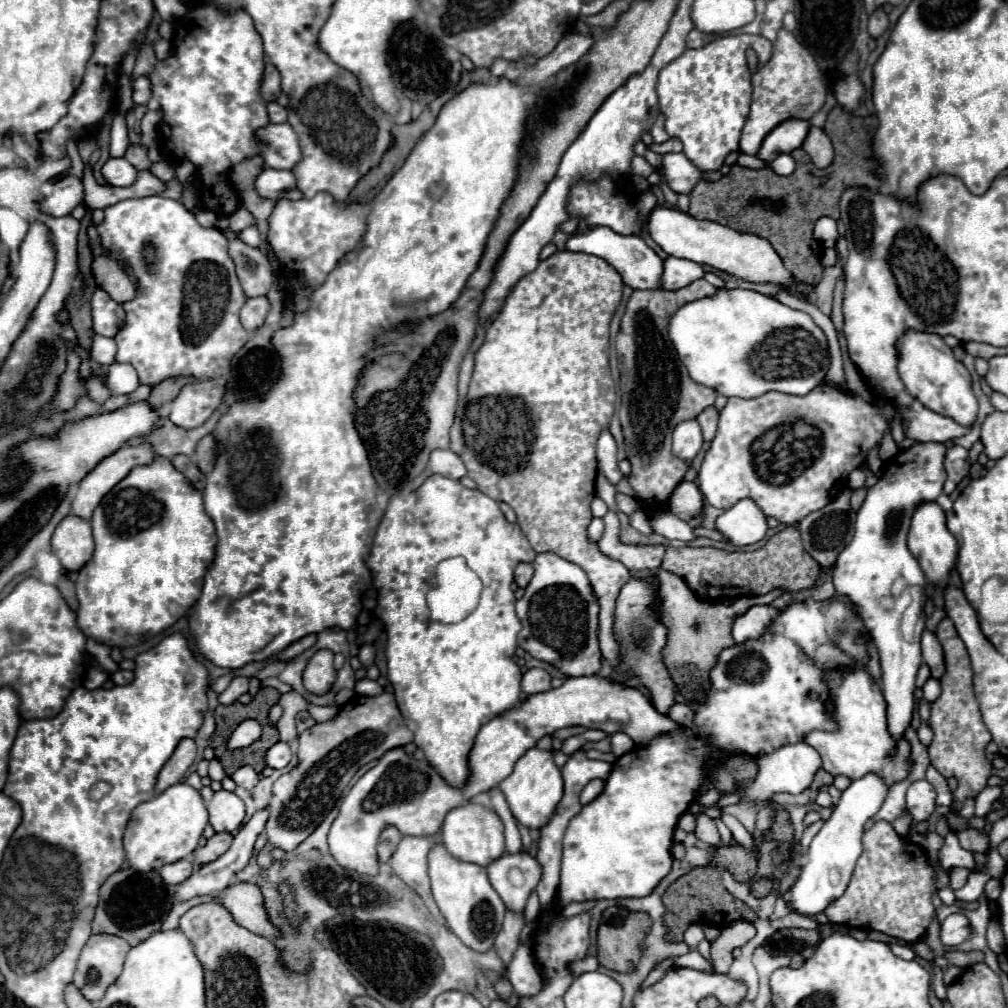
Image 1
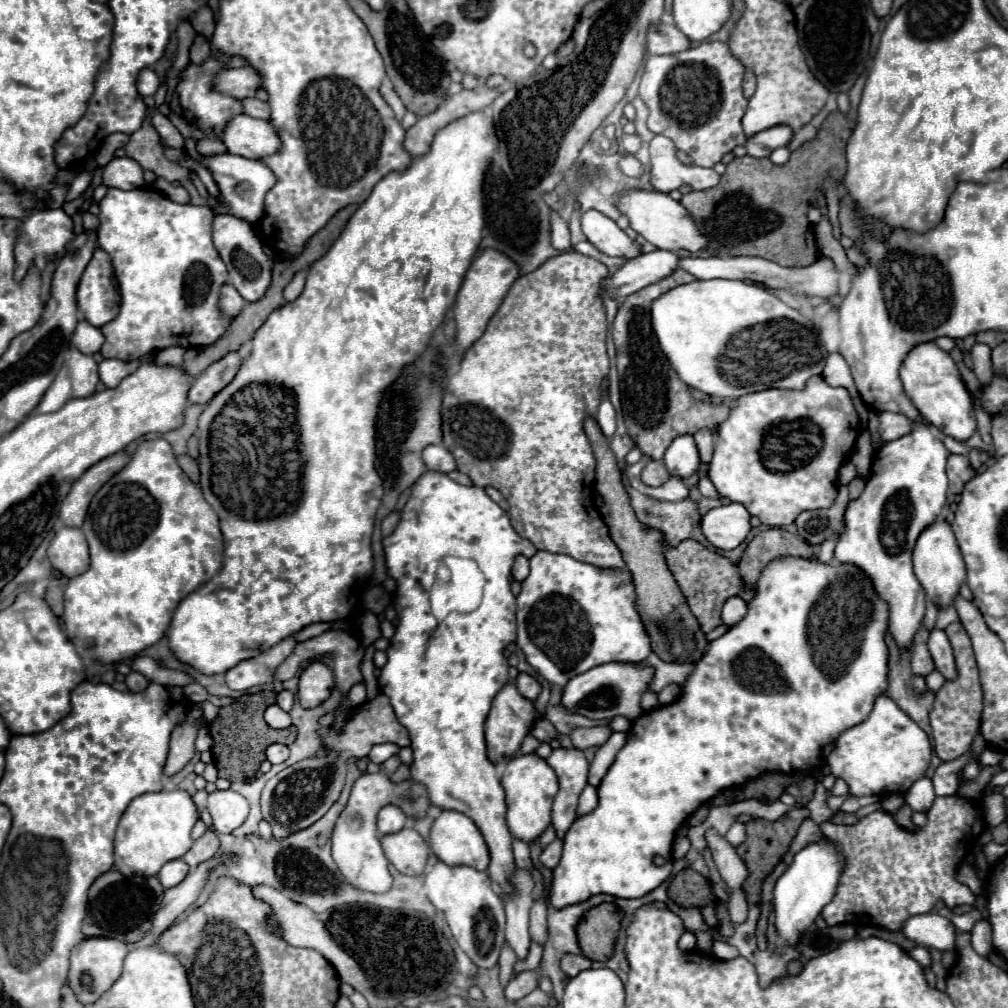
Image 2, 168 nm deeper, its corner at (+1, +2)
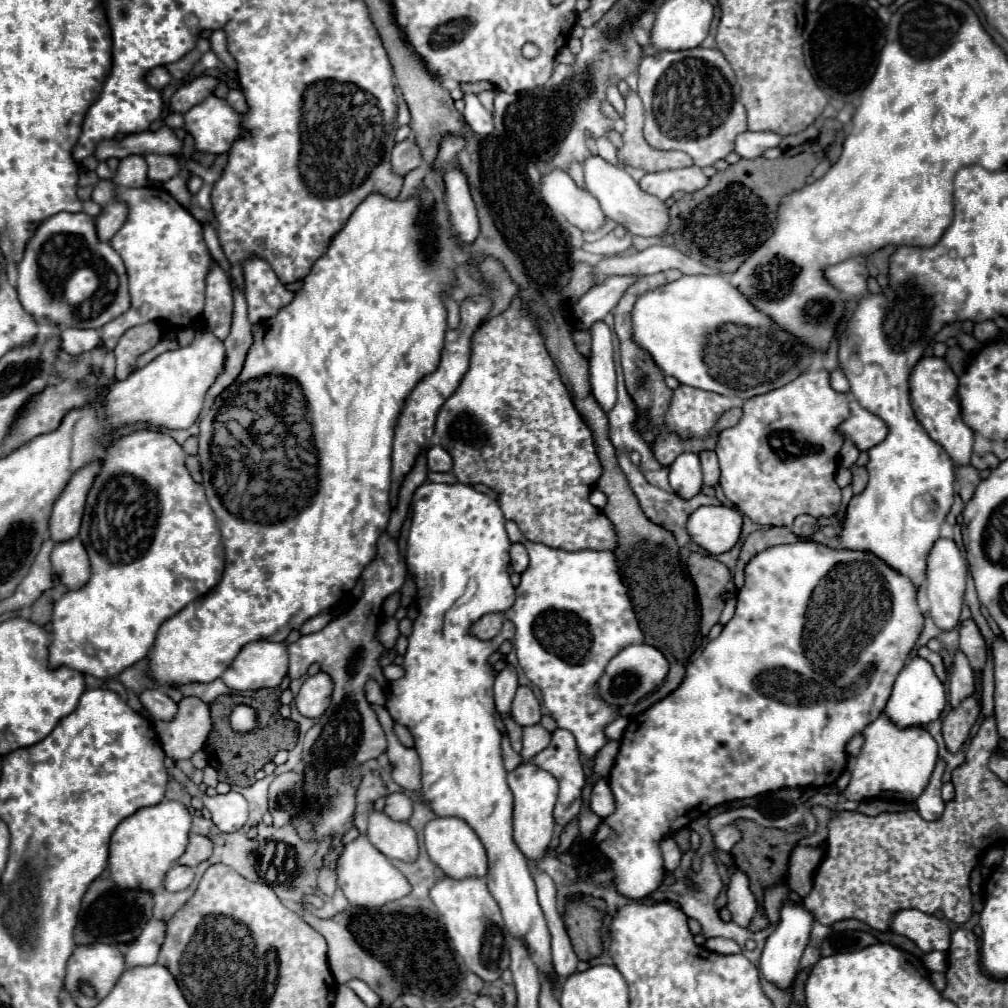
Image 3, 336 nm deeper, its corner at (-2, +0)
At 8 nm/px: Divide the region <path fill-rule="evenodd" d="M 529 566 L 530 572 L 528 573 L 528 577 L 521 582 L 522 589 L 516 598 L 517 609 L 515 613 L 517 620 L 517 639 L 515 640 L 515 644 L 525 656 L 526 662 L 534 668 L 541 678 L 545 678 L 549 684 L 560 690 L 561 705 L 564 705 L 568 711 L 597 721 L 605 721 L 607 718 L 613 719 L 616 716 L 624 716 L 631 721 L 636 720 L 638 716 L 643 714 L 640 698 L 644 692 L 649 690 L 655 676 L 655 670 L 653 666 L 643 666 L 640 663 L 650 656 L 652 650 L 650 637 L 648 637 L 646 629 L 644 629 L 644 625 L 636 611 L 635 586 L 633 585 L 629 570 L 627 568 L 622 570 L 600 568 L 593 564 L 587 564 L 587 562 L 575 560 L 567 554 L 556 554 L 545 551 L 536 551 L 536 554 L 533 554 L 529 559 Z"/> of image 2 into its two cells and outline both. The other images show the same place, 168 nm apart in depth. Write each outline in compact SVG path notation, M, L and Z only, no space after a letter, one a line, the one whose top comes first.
M536 551L529 559L529 566L528 577L521 582L522 589L516 598L515 644L526 662L553 687L562 690L571 678L599 664L619 661L639 663L650 656L650 637L636 611L635 586L627 568L600 568L567 554L545 551Z
M619 661L599 664L568 681L565 688L560 690L561 705L572 713L597 721L613 719L616 716L624 716L633 721L643 714L640 698L649 690L654 676L654 667L643 666L640 662Z

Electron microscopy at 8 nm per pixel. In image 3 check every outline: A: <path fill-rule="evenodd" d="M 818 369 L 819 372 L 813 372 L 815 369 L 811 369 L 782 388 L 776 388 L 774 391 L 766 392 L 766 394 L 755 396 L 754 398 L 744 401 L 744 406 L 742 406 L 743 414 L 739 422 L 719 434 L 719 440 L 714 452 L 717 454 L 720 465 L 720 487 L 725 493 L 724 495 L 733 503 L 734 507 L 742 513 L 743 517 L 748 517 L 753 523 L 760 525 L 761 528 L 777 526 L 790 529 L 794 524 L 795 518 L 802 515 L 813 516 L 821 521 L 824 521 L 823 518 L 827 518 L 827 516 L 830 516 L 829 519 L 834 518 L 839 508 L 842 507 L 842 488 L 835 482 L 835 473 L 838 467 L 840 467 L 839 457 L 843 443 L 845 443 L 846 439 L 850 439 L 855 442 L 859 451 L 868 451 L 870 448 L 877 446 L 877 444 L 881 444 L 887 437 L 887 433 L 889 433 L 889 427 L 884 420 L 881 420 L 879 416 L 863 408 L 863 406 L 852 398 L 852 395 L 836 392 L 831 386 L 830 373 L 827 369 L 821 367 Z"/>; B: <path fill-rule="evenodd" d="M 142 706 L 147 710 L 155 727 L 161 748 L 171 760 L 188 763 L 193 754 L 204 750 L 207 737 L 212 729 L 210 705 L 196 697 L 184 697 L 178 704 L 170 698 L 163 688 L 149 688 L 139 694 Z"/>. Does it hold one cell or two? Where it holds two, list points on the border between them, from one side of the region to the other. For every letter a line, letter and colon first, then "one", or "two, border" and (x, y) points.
A: two, border (849, 394), (847, 398), (850, 415), (839, 429), (845, 439)
B: two, border (178, 704), (174, 715), (170, 719), (151, 719)

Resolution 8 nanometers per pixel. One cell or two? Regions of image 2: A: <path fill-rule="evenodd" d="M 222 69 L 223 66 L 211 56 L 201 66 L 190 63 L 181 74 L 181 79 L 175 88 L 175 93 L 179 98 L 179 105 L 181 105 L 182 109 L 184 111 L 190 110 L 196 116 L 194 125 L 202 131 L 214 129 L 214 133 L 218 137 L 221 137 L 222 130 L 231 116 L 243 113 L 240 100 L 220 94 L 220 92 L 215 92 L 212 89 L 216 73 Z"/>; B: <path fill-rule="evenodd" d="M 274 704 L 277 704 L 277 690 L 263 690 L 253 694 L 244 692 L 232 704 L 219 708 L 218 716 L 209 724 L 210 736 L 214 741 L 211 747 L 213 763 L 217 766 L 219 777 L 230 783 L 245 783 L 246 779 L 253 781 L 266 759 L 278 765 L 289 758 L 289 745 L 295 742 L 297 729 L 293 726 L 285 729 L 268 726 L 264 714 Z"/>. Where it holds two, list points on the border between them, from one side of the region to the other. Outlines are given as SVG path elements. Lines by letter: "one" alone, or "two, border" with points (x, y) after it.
A: one
B: two, border (288, 745), (280, 742), (272, 743), (265, 750), (267, 758)

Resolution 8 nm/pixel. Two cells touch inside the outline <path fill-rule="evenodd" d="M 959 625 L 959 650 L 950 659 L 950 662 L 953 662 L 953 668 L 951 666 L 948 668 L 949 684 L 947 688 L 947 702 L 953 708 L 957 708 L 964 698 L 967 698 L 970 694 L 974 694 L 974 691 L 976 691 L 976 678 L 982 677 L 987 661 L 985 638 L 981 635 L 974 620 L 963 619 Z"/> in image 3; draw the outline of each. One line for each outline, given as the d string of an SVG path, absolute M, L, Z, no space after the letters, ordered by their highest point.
M963 619L959 625L959 650L967 656L974 677L982 677L987 661L985 638L974 620Z
M960 650L955 652L950 662L953 662L953 668L948 668L947 702L951 707L957 708L964 698L976 691L976 678L967 656Z

